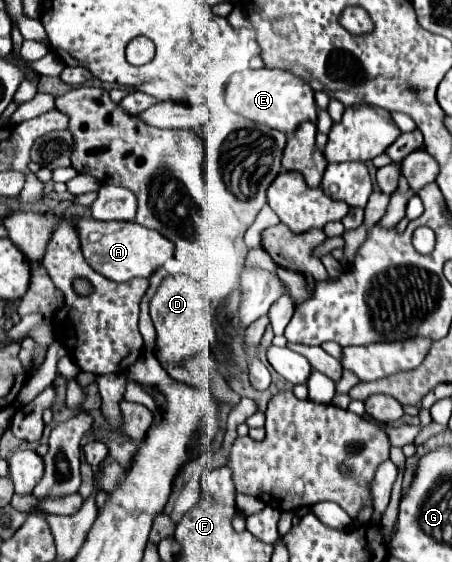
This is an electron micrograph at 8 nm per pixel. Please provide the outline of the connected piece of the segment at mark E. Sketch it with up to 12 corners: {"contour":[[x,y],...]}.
{"contour":[[248,69],[226,85],[242,117],[292,135],[318,117],[288,71]]}

